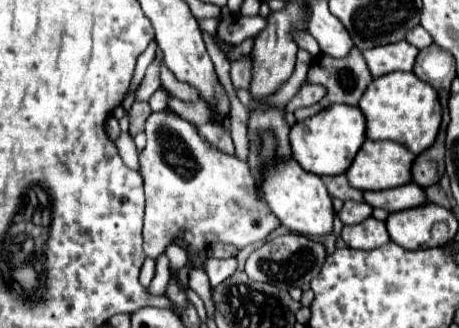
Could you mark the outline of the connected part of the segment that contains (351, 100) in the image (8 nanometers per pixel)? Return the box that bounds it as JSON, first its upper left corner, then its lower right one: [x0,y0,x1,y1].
[293,49,373,119]

